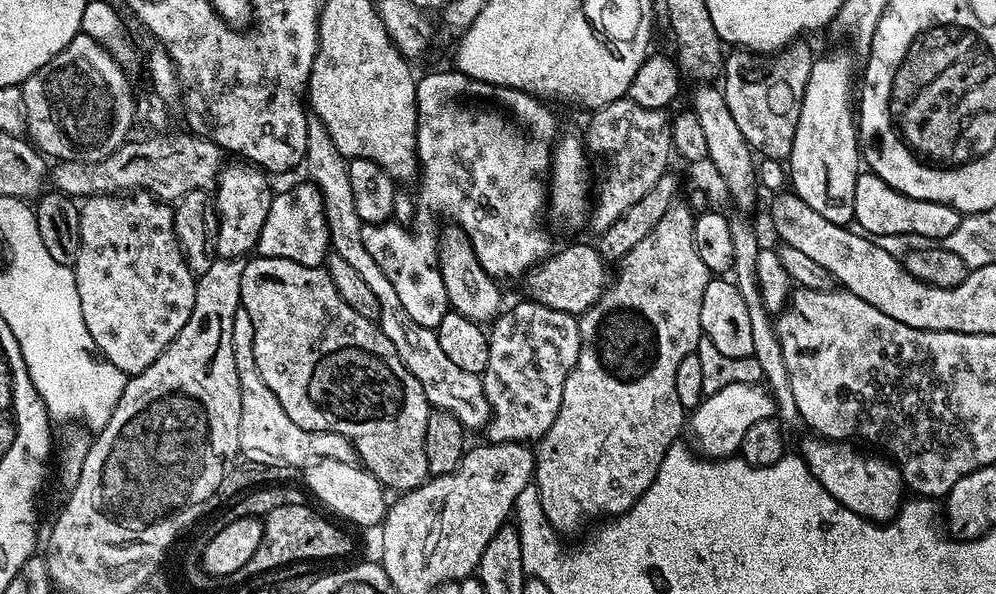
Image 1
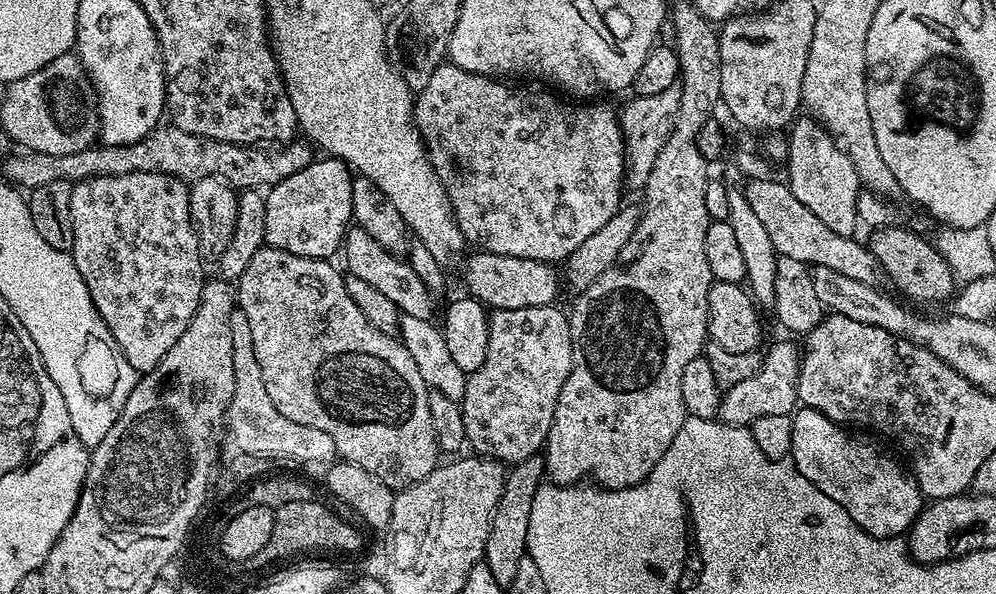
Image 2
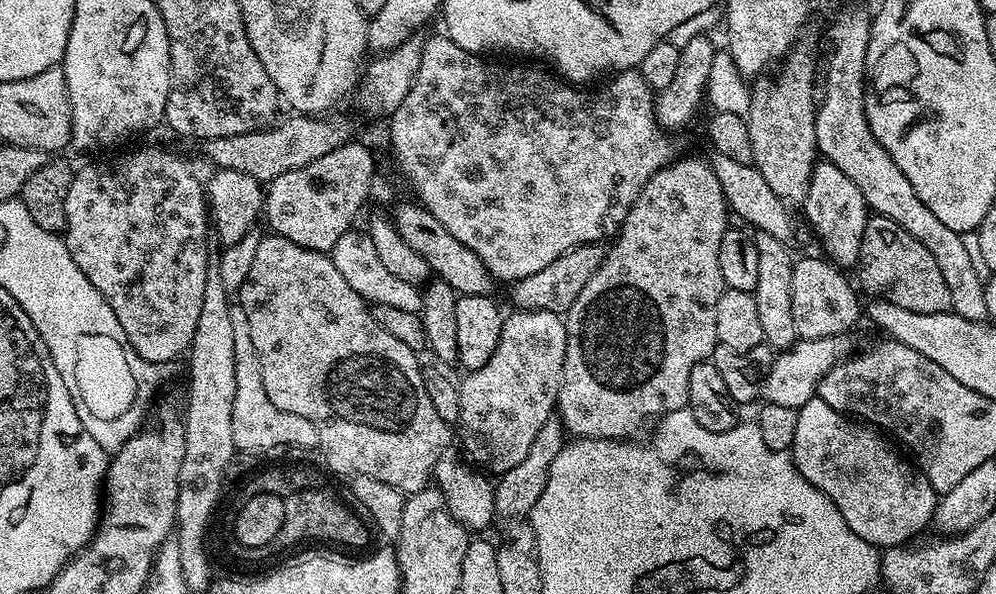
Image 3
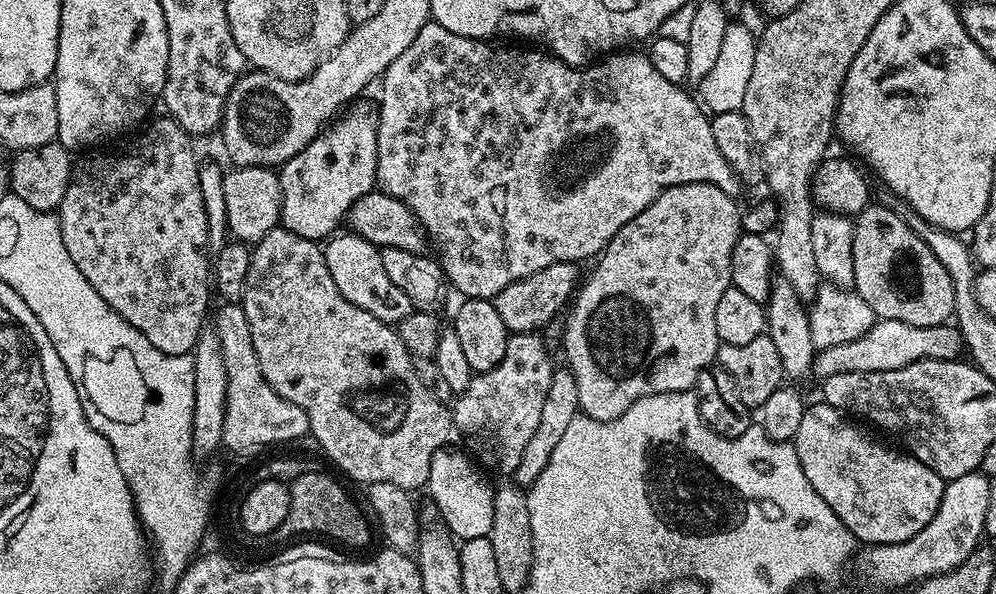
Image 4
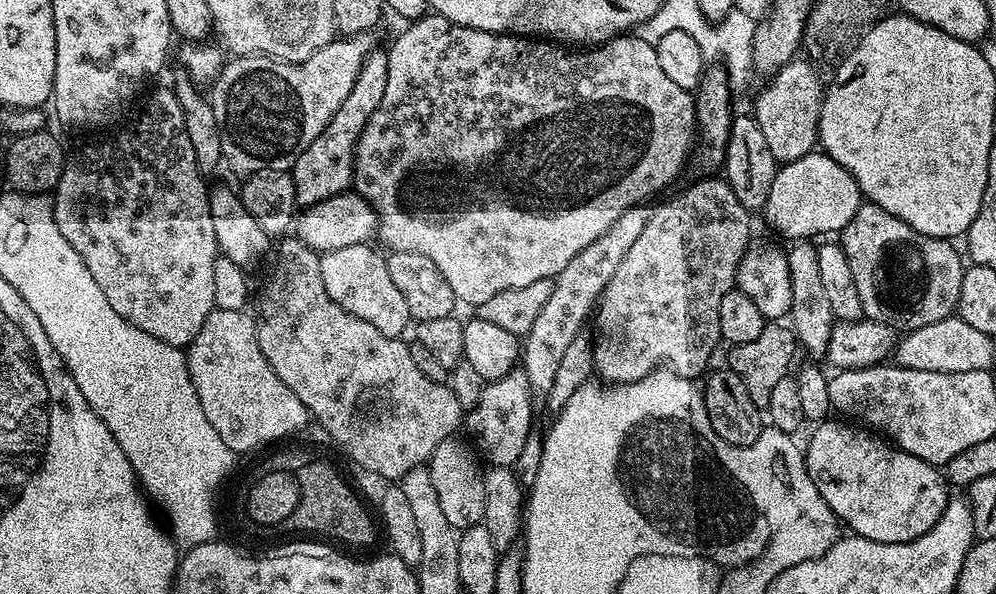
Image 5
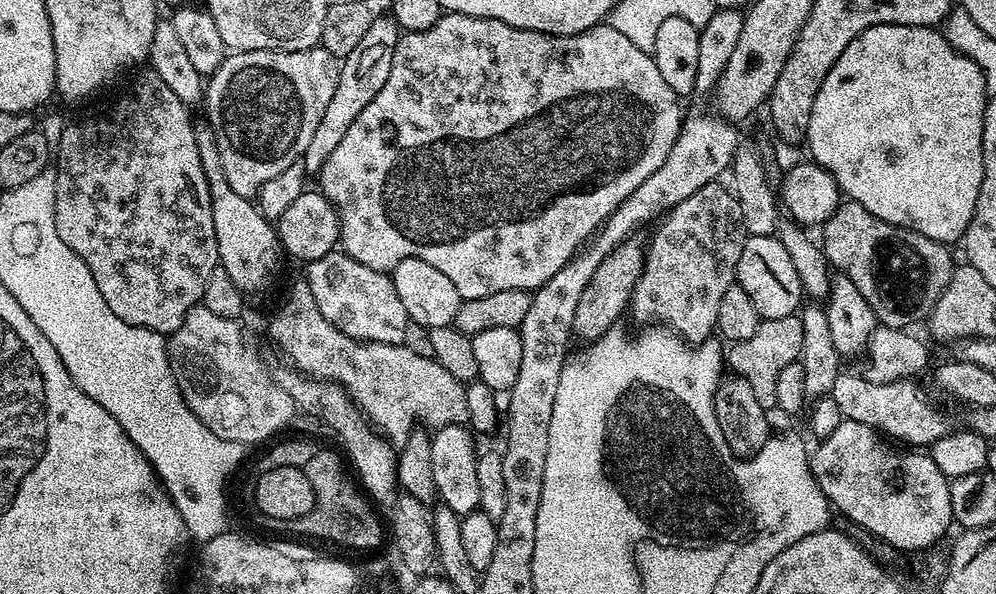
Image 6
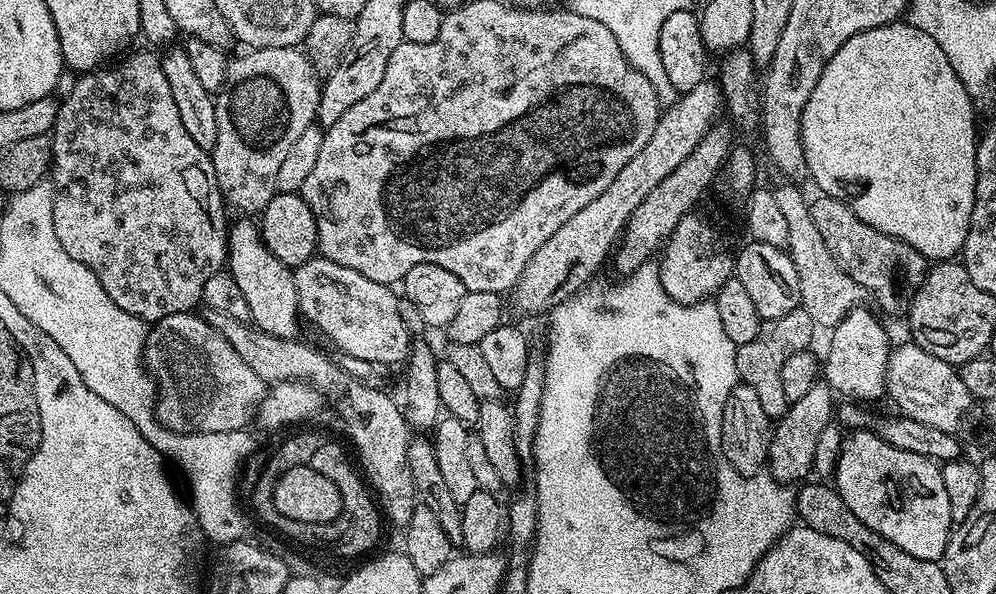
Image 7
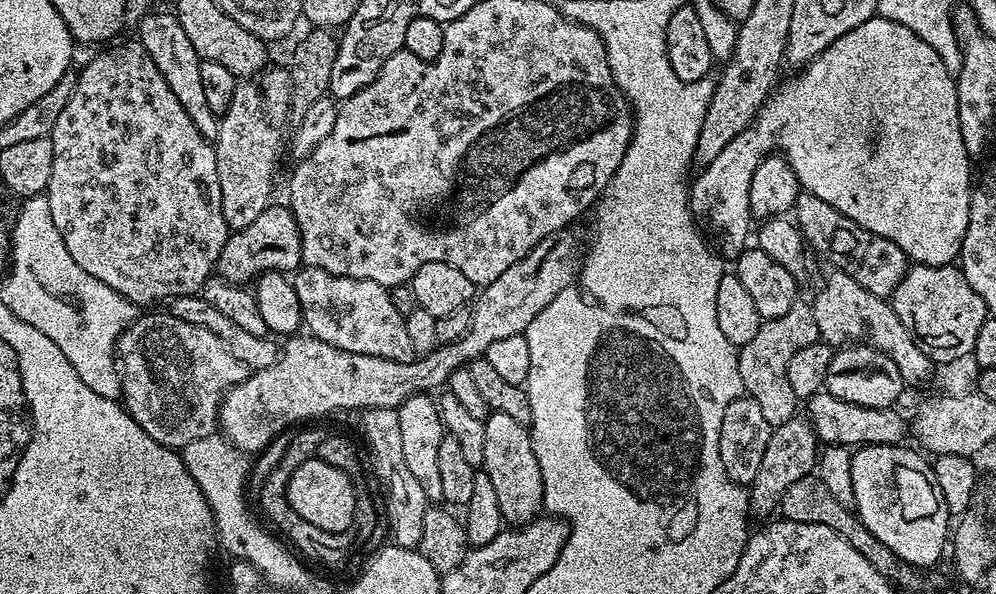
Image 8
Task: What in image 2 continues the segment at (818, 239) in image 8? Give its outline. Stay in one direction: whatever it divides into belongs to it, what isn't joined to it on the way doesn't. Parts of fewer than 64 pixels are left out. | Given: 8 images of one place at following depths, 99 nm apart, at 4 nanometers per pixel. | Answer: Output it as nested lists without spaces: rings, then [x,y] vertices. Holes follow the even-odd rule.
[[[889,226],[877,228],[871,233],[870,247],[874,258],[880,263],[880,271],[902,295],[903,299],[917,300],[920,304],[940,304],[951,301],[958,288],[958,280],[950,265],[942,255],[941,249],[923,240],[908,228]]]

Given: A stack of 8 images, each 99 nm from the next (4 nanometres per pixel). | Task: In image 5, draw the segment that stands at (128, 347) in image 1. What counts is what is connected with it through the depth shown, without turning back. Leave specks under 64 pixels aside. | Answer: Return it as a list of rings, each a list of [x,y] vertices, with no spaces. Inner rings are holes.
[[[171,87],[160,88],[148,100],[140,120],[125,126],[121,132],[113,134],[109,140],[92,140],[81,148],[67,153],[62,178],[56,183],[54,199],[52,200],[52,213],[56,219],[58,230],[62,230],[62,238],[78,250],[82,262],[86,262],[86,270],[90,270],[90,278],[98,282],[102,294],[106,294],[106,302],[126,322],[138,326],[138,330],[146,330],[146,334],[154,334],[162,342],[175,348],[187,349],[192,340],[202,330],[206,318],[216,307],[214,302],[214,262],[218,255],[214,218],[210,218],[210,202],[208,201],[209,185],[204,184],[205,177],[196,165],[194,146],[190,146],[190,134],[186,134],[186,122],[182,114],[182,106],[178,102],[176,93]]]

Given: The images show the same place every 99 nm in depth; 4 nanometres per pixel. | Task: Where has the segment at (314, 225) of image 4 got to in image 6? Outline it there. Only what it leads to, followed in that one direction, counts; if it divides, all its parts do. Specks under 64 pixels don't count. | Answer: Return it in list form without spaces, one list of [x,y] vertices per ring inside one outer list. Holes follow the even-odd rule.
[[[381,18],[366,30],[362,37],[362,42],[350,50],[350,54],[343,57],[340,64],[340,81],[334,88],[334,98],[330,98],[330,106],[326,106],[326,114],[322,114],[322,122],[318,122],[318,130],[314,130],[314,138],[310,138],[310,146],[306,146],[302,163],[304,171],[308,174],[319,173],[324,167],[326,158],[334,154],[338,142],[342,142],[342,137],[346,130],[354,123],[354,118],[374,102],[374,94],[386,86],[386,78],[390,78],[390,62],[394,58],[394,50],[398,39],[398,29],[395,20],[391,18]]]

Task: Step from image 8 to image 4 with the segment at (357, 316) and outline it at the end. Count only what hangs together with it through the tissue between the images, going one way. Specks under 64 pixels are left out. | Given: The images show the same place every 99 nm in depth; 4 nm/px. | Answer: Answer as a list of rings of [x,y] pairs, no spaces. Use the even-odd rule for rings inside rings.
[[[351,230],[345,233],[345,236],[333,235],[323,245],[326,266],[330,266],[330,278],[334,278],[334,286],[338,286],[338,291],[342,293],[342,298],[346,298],[346,302],[354,302],[354,306],[366,310],[366,314],[374,314],[374,318],[384,324],[399,325],[400,320],[414,310],[410,298],[406,298],[406,294],[402,294],[402,290],[390,282],[382,267],[380,249]]]

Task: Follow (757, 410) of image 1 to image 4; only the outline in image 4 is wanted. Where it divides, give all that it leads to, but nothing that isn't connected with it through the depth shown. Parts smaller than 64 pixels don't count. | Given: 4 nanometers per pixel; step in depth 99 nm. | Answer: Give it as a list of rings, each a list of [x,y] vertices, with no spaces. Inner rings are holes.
[[[877,319],[876,325],[862,338],[854,338],[854,342],[846,342],[842,346],[821,348],[816,353],[816,361],[812,363],[811,375],[816,375],[820,382],[828,380],[834,374],[862,374],[863,372],[885,372],[886,370],[902,370],[902,366],[910,366],[919,360],[955,360],[965,347],[959,328],[951,323],[938,326],[910,326],[906,322]]]

